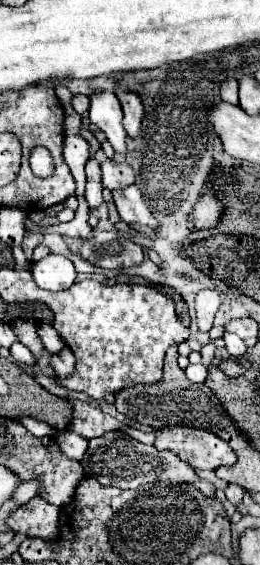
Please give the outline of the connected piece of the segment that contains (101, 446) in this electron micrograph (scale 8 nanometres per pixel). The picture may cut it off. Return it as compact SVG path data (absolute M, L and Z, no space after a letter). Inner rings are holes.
M106 431L102 437L90 439L90 445L86 449L86 455L82 457L82 467L86 477L98 479L102 485L116 485L120 489L134 489L138 485L150 483L150 481L160 481L160 479L170 479L170 481L182 481L182 483L192 483L196 485L204 495L212 497L214 487L202 479L196 477L194 469L186 461L178 461L178 455L170 451L158 451L154 445L144 445L138 443L120 431Z

